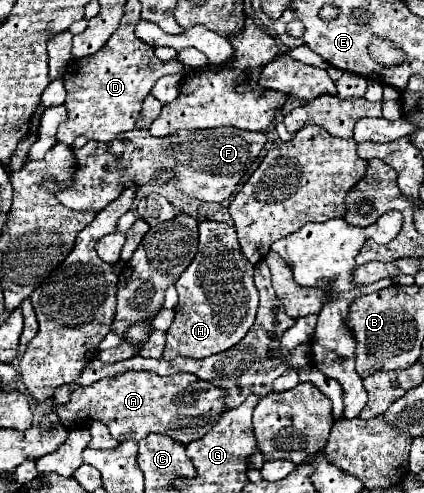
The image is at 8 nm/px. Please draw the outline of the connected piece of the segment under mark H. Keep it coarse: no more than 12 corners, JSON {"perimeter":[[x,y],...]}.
{"perimeter":[[201,221],[167,361],[237,345],[259,293],[235,229]]}

